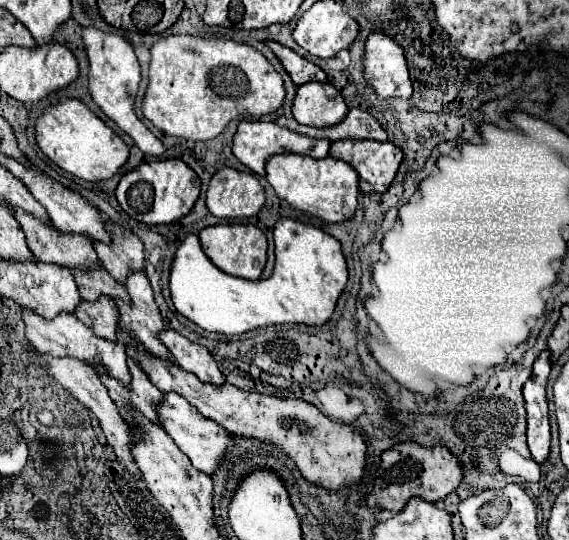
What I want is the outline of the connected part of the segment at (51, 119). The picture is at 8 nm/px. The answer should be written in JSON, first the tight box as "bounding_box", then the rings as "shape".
{"bounding_box":[37,99,129,181],"shape":[[[65,99],[55,107],[49,107],[37,119],[37,145],[41,151],[57,163],[67,173],[81,177],[85,181],[105,181],[119,173],[119,169],[129,159],[127,143],[93,111],[87,109],[85,103],[77,99]]]}

